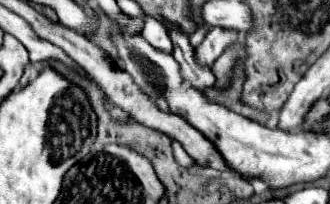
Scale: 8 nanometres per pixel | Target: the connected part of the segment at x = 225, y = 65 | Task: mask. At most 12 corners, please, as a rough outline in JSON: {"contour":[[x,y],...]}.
{"contour":[[240,43],[226,49],[212,65],[216,87],[226,87],[236,59],[244,57]]}

